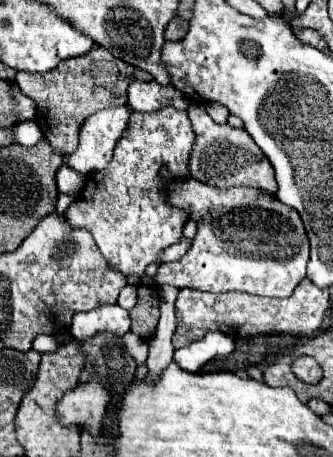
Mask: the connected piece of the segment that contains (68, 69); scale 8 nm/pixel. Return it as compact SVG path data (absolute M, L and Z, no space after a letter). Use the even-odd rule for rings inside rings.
M94 46L90 52L86 52L86 54L82 54L82 56L74 56L74 58L70 58L70 60L62 60L54 70L50 70L50 72L46 72L46 74L18 72L16 84L20 86L22 94L30 96L30 98L38 104L36 124L40 126L44 138L52 144L52 148L54 148L58 154L70 156L70 154L78 148L78 132L80 132L80 126L86 122L86 118L90 118L94 112L98 112L98 110L102 110L102 108L106 108L106 106L122 106L127 103L127 99L120 99L122 96L114 95L126 92L127 82L124 83L125 86L122 88L123 90L116 88L119 90L116 90L118 93L115 92L114 82L120 79L128 80L128 82L132 82L132 80L148 80L148 82L150 82L152 76L146 74L144 70L138 70L138 68L128 66L126 62L114 58L114 56L112 56L108 50L104 50L102 46Z

